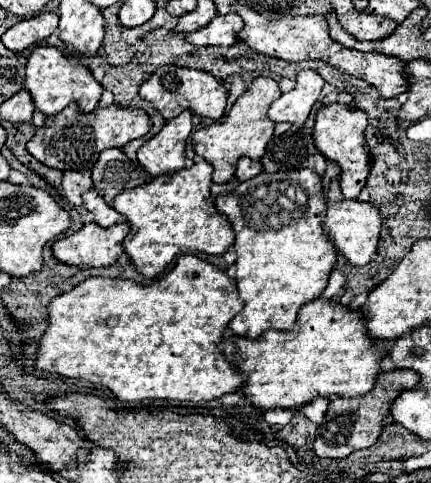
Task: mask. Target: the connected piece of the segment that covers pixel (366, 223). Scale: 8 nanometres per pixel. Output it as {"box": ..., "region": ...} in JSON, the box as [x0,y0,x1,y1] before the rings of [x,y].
{"box":[326,177,382,267],"region":[[[338,177],[332,179],[330,189],[326,193],[326,231],[336,247],[336,251],[352,265],[352,267],[364,267],[372,255],[376,253],[376,243],[380,237],[380,229],[382,229],[382,221],[380,221],[380,213],[374,205],[370,203],[360,203],[356,199],[344,199],[342,191],[340,191],[340,183]]]}

